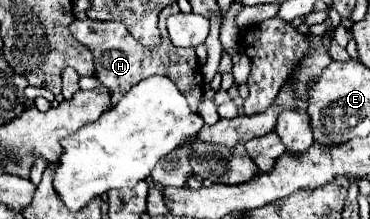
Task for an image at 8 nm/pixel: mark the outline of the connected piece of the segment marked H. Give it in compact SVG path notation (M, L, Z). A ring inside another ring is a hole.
M74 19L72 25L70 25L70 33L74 35L76 41L80 41L82 45L86 45L92 51L96 75L98 75L100 83L110 89L112 105L116 105L122 99L122 95L132 85L138 85L146 77L150 77L150 75L166 75L186 95L188 105L192 109L198 107L198 103L202 99L204 77L202 77L202 71L198 73L198 61L196 61L198 57L196 57L194 49L178 49L178 47L174 47L172 41L168 39L168 35L164 35L164 39L162 39L162 43L158 47L148 49L144 45L138 45L138 41L134 41L134 37L130 37L130 33L122 25L122 21L114 23L114 21Z

